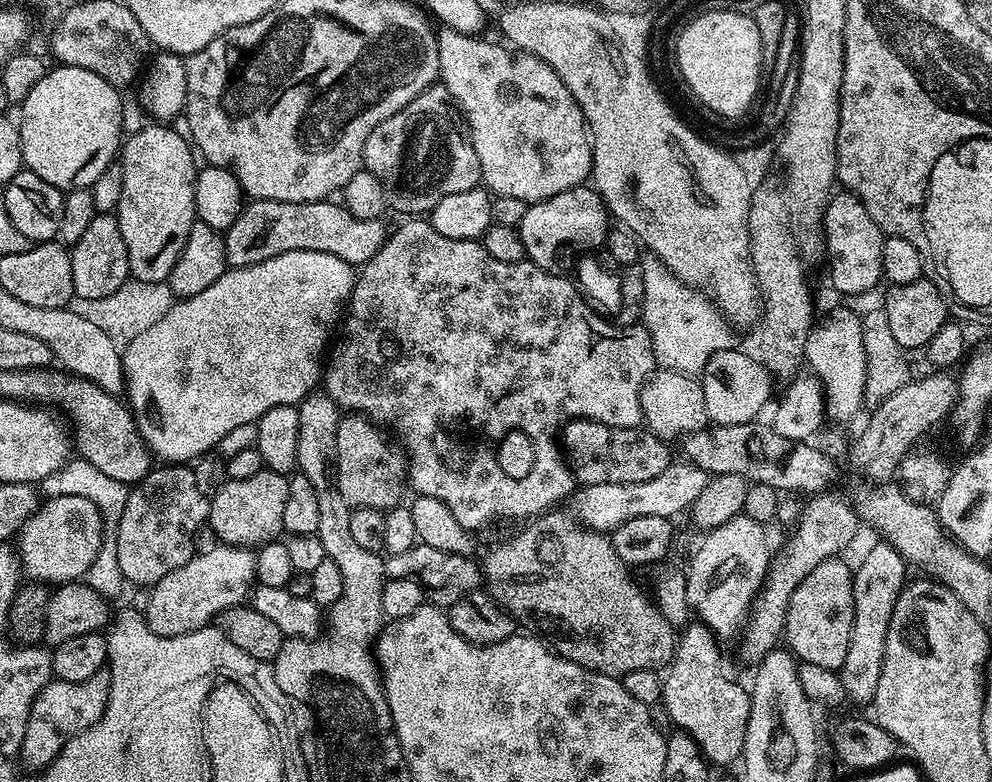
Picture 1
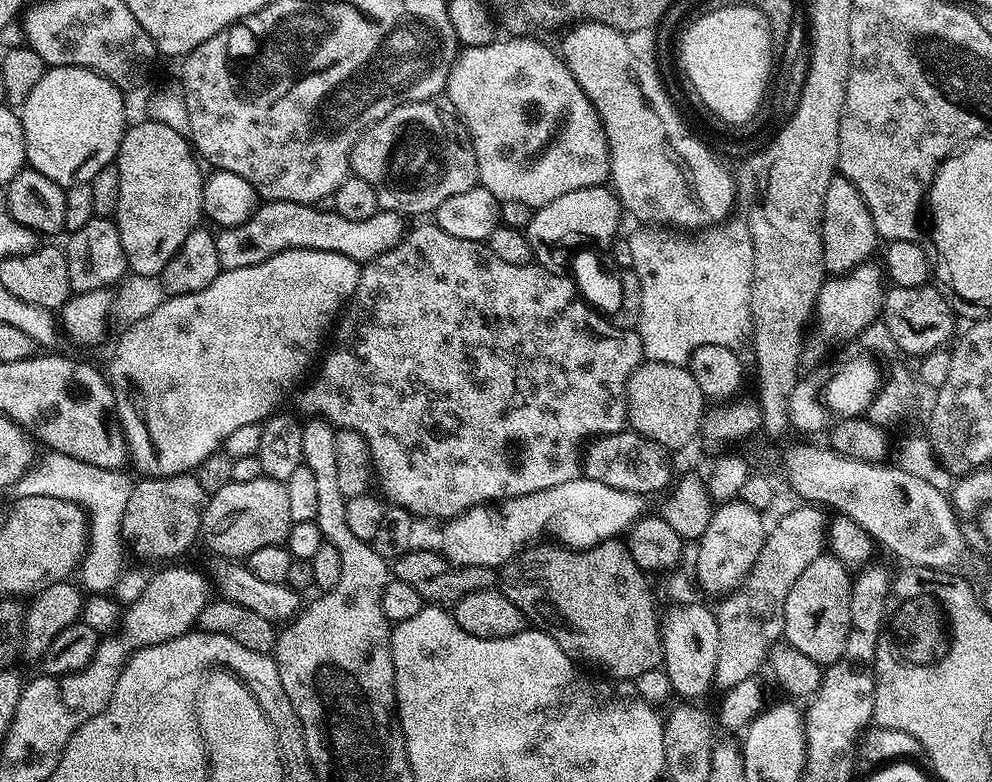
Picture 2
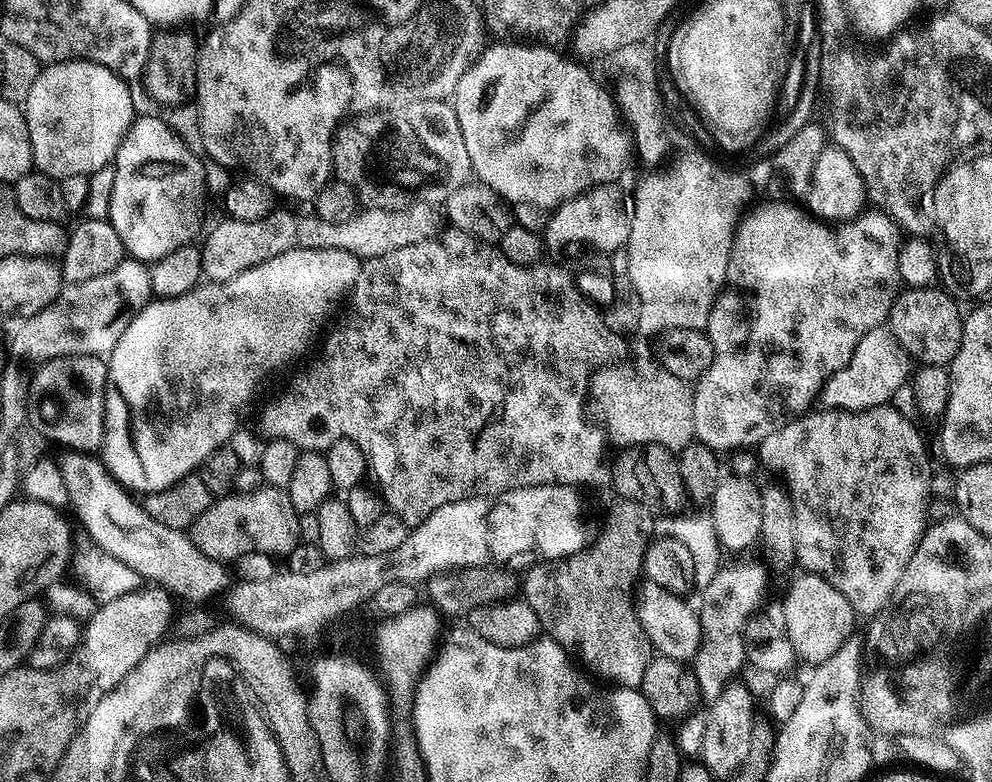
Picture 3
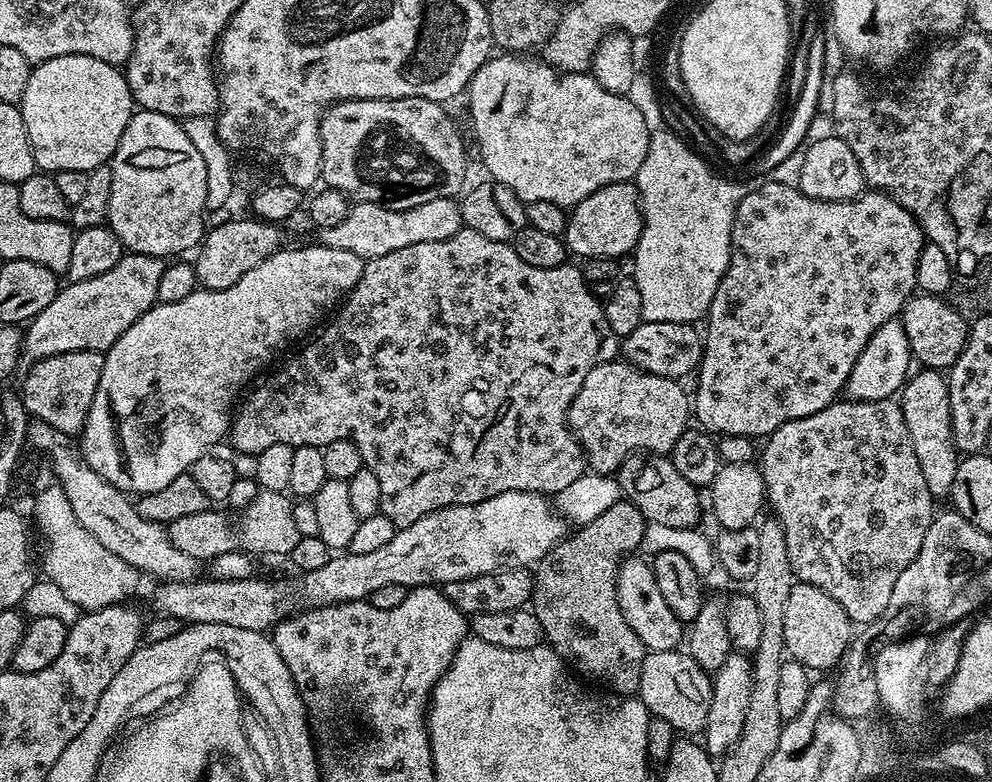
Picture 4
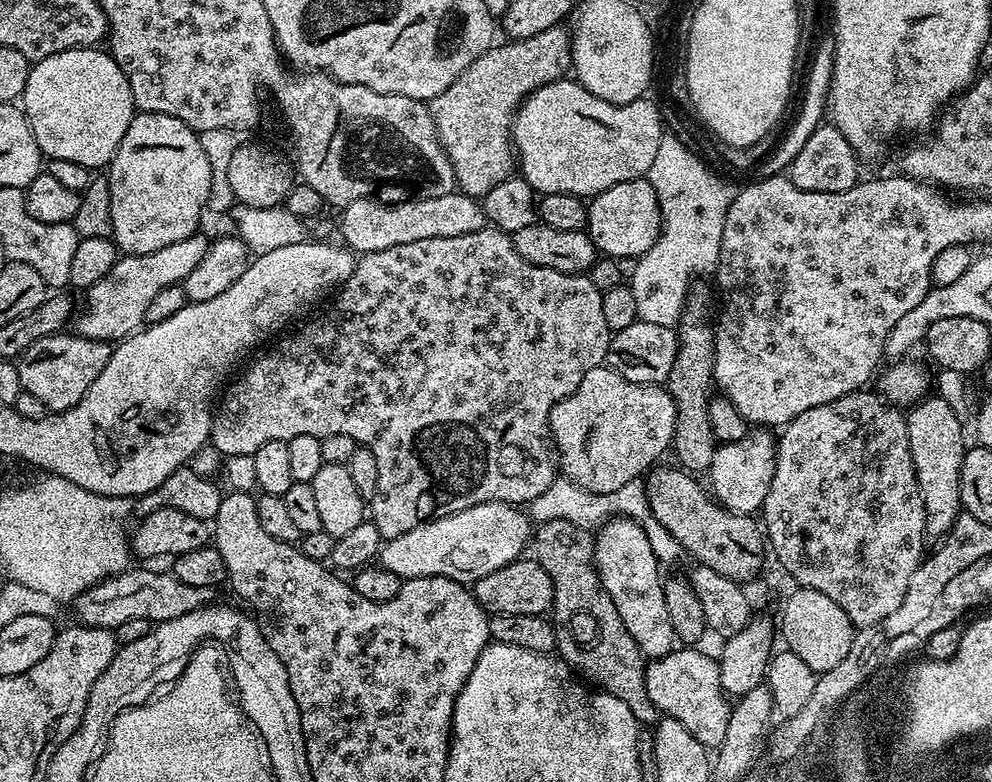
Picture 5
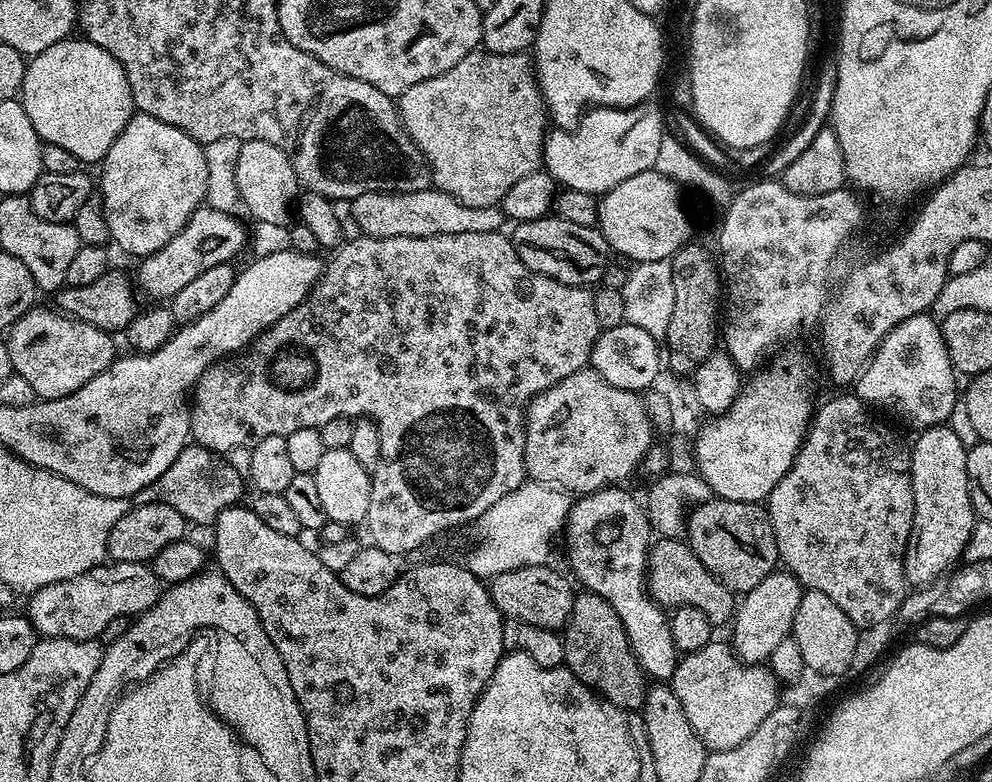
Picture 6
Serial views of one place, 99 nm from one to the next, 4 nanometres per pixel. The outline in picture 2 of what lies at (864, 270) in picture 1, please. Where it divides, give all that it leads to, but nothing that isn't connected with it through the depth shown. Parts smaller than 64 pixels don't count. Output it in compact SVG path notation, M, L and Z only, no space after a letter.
M835 175L826 186L824 221L820 223L824 243L824 271L828 274L846 274L867 261L878 245L874 218L858 190L842 175Z

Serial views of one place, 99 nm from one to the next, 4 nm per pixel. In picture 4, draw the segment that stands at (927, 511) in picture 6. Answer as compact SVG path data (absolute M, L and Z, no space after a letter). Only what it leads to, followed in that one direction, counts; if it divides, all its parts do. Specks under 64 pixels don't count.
M921 367L916 371L909 375L904 387L900 389L898 403L902 418L906 418L906 426L914 442L914 454L918 454L918 466L922 466L930 494L933 498L948 498L952 494L954 474L960 465L956 443L952 440L948 378L943 371L934 368Z

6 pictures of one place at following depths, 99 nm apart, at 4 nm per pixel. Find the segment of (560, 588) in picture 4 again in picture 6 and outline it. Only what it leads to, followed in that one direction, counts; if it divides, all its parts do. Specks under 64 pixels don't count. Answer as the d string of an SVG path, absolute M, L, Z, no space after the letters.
M587 590L577 591L572 613L562 629L562 639L564 664L582 683L614 706L625 710L643 709L650 684L628 644L624 624L606 598Z

